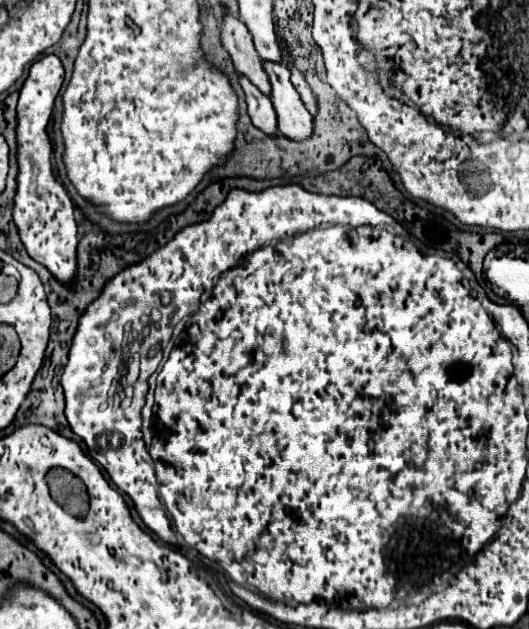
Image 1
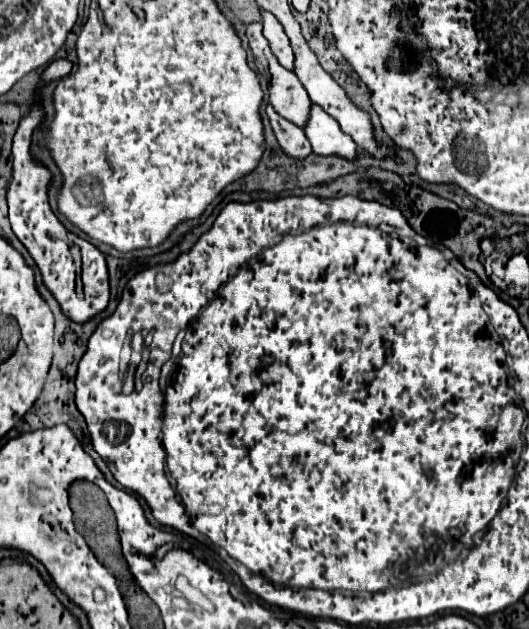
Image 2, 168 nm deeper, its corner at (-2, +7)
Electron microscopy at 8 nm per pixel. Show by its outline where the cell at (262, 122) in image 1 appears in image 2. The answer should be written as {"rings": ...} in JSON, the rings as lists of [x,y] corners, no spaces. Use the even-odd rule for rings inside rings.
{"rings":[[[271,104],[265,106],[265,112],[269,116],[271,128],[277,136],[279,146],[293,158],[305,158],[311,154],[311,144],[307,142],[307,136],[303,132],[303,128],[299,128],[297,124],[291,124],[289,120],[285,120],[283,116],[279,116]]]}

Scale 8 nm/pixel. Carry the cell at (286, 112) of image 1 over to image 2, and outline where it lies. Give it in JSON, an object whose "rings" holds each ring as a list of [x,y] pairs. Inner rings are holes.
{"rings":[[[311,104],[309,120],[303,130],[315,154],[339,154],[343,158],[355,158],[357,154],[357,144],[351,140],[351,136],[343,134],[339,124],[317,104]]]}

